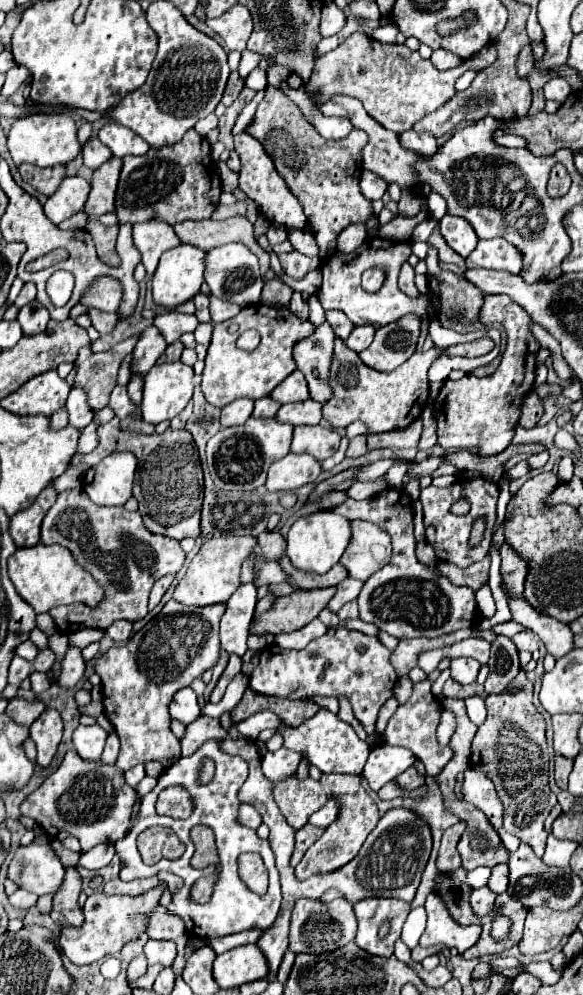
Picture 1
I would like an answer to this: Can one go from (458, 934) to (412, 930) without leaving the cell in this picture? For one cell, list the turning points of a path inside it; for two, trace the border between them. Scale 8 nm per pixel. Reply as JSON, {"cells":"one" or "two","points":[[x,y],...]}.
{"cells":"two","points":[[419,944],[421,935],[423,935],[424,930],[426,929],[427,922],[427,914],[424,906]]}

